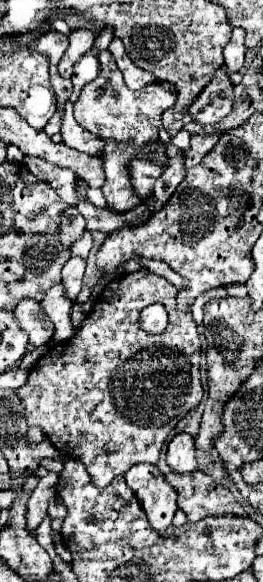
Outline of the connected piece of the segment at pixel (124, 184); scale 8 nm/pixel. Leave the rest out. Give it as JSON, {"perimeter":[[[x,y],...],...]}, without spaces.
{"perimeter":[[[102,51],[98,55],[100,61],[100,75],[90,81],[88,85],[82,87],[82,93],[78,97],[78,101],[74,103],[74,117],[76,121],[90,133],[108,139],[108,149],[102,155],[104,159],[104,173],[106,173],[106,183],[102,187],[104,197],[108,201],[110,211],[114,213],[126,213],[132,207],[140,205],[142,201],[134,195],[126,167],[128,161],[132,157],[146,157],[146,159],[156,159],[156,161],[166,161],[166,153],[164,151],[152,151],[152,153],[144,153],[140,147],[146,141],[156,141],[158,139],[158,127],[162,111],[172,107],[174,101],[178,99],[176,91],[166,89],[162,83],[154,83],[154,85],[146,85],[138,91],[130,91],[124,81],[122,81],[122,73],[116,67],[114,57],[110,57],[108,51]]]}

